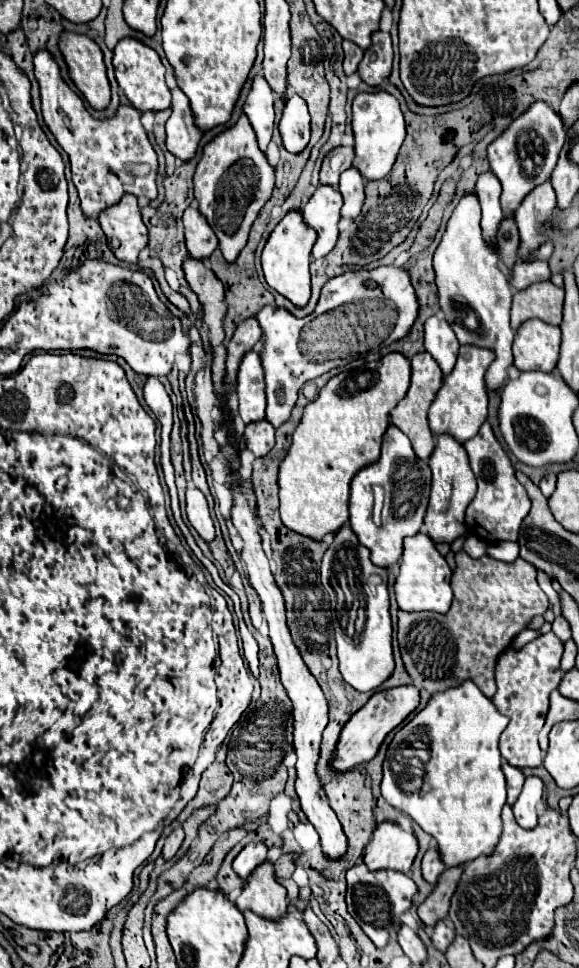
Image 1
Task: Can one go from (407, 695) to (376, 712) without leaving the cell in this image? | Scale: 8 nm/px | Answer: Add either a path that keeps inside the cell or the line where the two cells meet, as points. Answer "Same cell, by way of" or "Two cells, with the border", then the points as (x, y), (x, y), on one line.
Same cell, by way of (393, 709)

